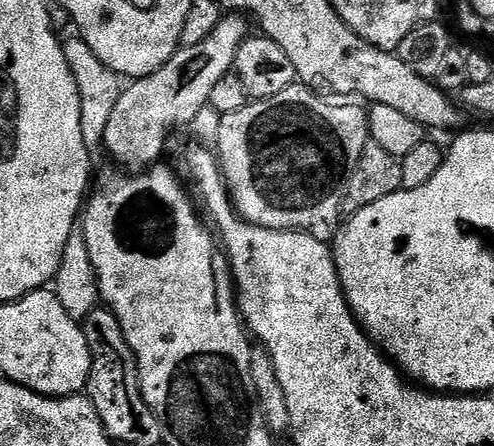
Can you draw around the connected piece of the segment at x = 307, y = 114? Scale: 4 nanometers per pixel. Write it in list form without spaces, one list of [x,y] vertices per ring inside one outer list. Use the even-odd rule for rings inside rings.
[[[302,83],[290,84],[281,94],[273,94],[273,98],[264,100],[251,100],[241,110],[233,110],[233,114],[219,116],[219,125],[215,128],[214,151],[217,153],[219,167],[223,169],[223,179],[227,181],[227,191],[232,200],[235,201],[235,211],[248,220],[251,224],[256,224],[269,230],[285,230],[286,232],[304,232],[313,238],[324,242],[334,241],[340,227],[341,209],[343,206],[343,194],[347,190],[347,183],[353,174],[353,166],[357,166],[357,158],[361,158],[361,150],[369,142],[367,131],[367,112],[359,109],[355,102],[335,102],[330,104],[327,100],[322,100],[320,93],[316,89]]]

